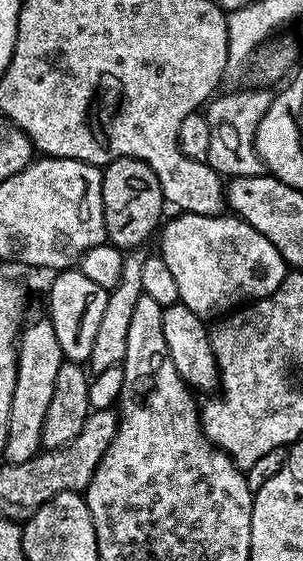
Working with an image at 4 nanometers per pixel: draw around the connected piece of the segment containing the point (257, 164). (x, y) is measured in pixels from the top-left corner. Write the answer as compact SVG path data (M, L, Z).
M265 87L246 88L243 92L226 92L215 95L205 105L208 118L209 145L206 163L217 170L223 178L235 176L263 175L262 159L256 150L256 126L260 126L260 118L268 114L268 106L272 99Z

